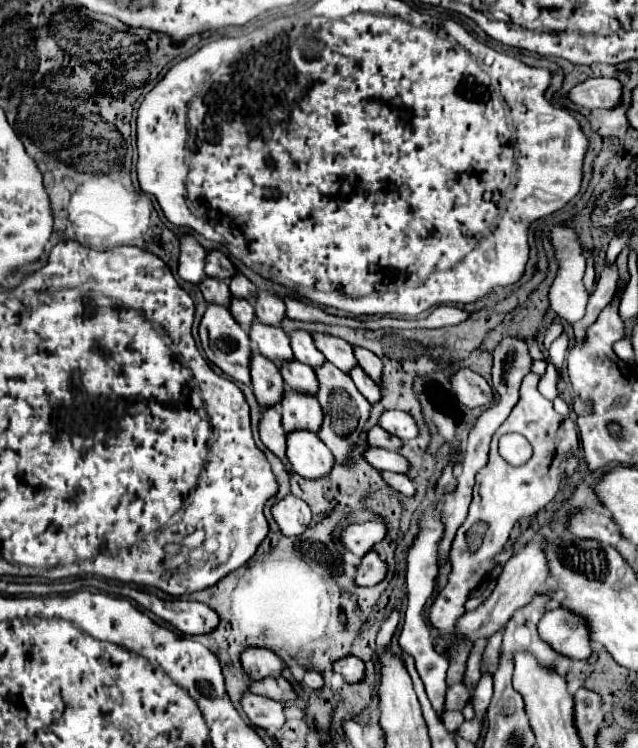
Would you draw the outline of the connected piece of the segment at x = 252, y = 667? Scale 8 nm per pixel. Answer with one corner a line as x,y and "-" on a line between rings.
247,646
241,652
241,666
251,680
261,680
265,676
277,674
283,668
281,658
277,658
271,650
259,646

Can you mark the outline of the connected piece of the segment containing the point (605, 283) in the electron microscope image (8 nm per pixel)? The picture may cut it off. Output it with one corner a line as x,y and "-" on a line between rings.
607,264
603,266
603,272
599,276
599,282
597,282
597,288
595,292
591,294
589,298
589,304
587,304
587,314
581,318
581,322
573,324
573,330
575,330
575,340
581,340
585,336
585,330
589,324
593,324
599,316
599,312
611,302
613,294
615,294
615,284
617,284
617,278
619,278
619,272
617,272
617,264

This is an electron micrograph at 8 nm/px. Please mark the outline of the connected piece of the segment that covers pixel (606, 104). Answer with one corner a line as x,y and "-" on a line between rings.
589,78
567,94
567,100
583,108
613,108
619,104
619,98
621,84
615,78

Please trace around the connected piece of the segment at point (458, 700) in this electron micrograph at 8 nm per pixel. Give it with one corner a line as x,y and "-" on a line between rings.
463,682
447,688
447,710
463,710
463,706
469,702
471,694

